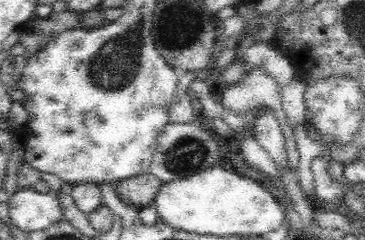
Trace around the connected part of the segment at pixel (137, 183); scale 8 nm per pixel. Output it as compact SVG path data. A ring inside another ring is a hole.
M150 172L122 179L114 184L116 194L128 206L139 209L153 203L154 196L163 184Z

